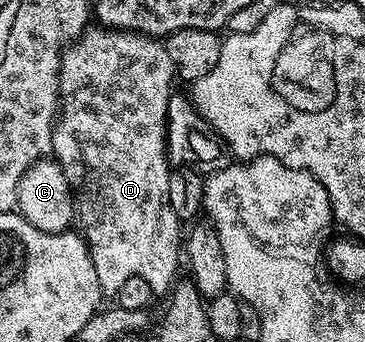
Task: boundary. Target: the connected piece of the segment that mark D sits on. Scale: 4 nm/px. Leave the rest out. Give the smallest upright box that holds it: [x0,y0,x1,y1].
[52,28,183,296]

